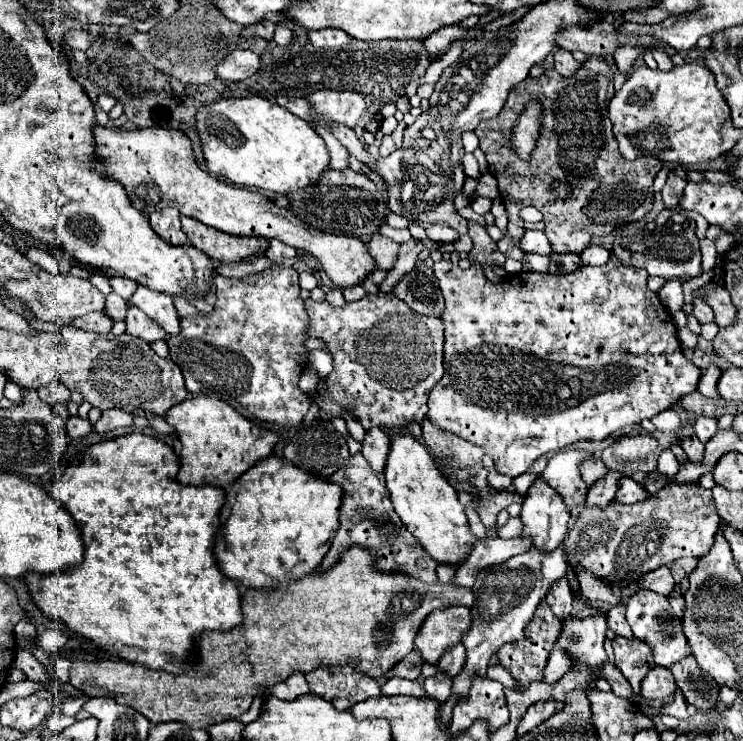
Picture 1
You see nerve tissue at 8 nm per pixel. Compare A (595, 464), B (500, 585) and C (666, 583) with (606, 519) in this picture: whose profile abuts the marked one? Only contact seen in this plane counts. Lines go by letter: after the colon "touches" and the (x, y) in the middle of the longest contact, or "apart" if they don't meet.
A: apart
B: touches (564, 554)
C: touches (650, 571)

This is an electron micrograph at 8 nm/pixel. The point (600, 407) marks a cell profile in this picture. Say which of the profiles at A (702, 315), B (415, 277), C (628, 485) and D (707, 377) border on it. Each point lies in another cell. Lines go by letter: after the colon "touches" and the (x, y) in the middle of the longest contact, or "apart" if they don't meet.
A: apart
B: touches (439, 289)
C: apart
D: touches (699, 380)

